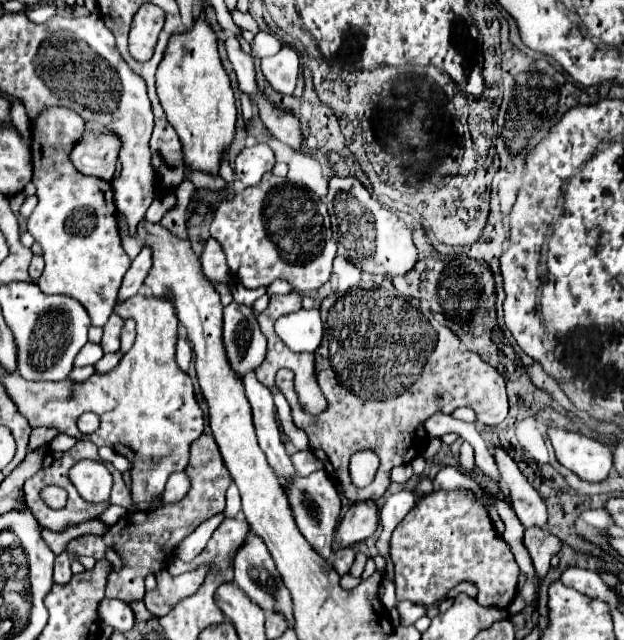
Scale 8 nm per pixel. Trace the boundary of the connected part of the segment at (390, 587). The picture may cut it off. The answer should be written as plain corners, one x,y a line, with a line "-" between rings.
384,579
384,583
382,583
384,587
386,587
386,593
382,595
382,603
384,603
384,607
386,609
392,609
394,605
396,605
396,593
394,593
394,583
392,581
388,581
388,579

